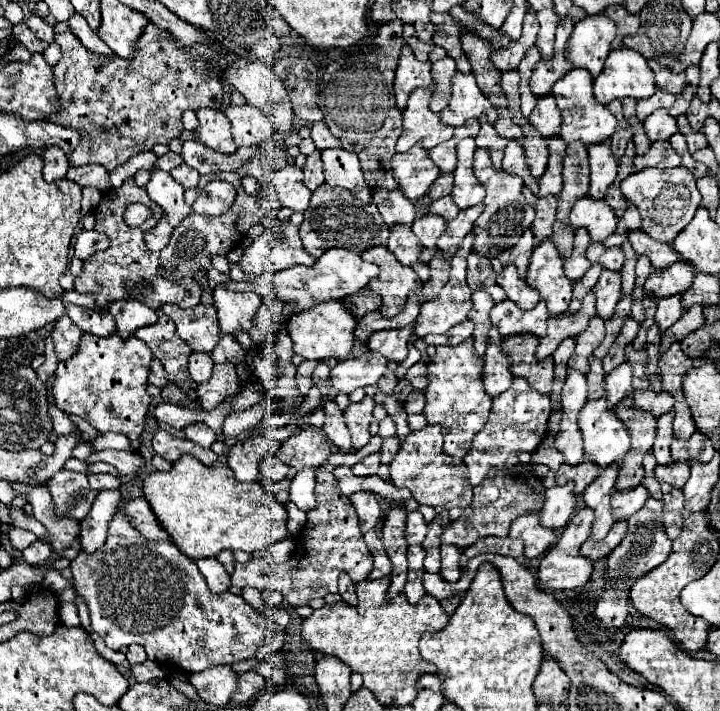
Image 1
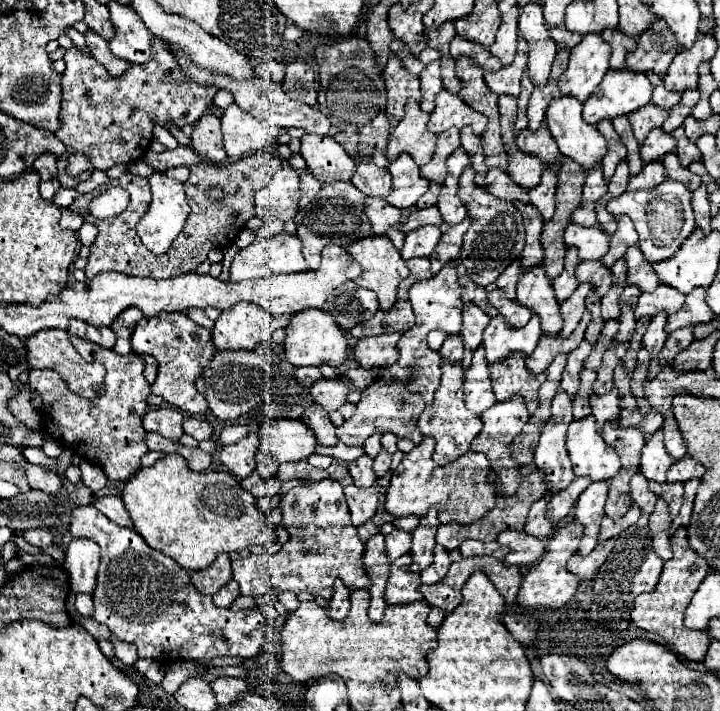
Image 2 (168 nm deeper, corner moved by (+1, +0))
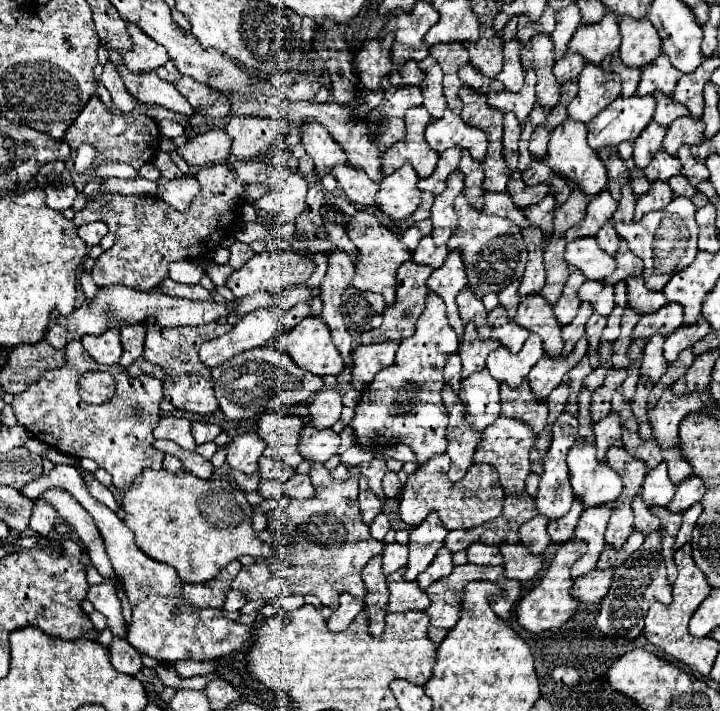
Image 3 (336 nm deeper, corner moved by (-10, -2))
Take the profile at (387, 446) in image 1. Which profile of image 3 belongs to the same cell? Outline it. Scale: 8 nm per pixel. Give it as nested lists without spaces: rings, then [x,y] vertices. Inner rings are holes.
[[[387,472],[385,478],[383,478],[383,492],[385,492],[385,498],[395,498],[399,496],[401,492],[401,482],[397,478],[395,472]]]

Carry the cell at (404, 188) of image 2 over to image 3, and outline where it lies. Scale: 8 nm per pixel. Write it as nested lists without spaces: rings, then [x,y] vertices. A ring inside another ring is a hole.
[[[403,164],[391,176],[385,176],[375,196],[375,206],[391,220],[405,220],[413,214],[421,200],[417,190],[417,174],[409,164]]]

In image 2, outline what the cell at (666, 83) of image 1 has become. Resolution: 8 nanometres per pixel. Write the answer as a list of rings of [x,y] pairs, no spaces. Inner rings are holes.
[[[656,84],[654,86],[654,94],[652,94],[652,104],[660,106],[660,108],[672,108],[674,104],[680,102],[680,94],[678,92],[672,92],[672,90],[666,90],[664,84]]]

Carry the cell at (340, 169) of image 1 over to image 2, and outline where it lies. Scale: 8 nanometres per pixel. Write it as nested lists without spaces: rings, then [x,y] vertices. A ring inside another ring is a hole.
[[[304,134],[302,142],[302,158],[306,166],[320,182],[334,180],[352,180],[352,172],[356,170],[356,162],[346,154],[346,150],[332,140],[330,136]]]

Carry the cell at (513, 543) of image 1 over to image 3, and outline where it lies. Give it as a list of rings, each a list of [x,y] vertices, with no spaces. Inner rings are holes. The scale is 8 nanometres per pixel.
[[[479,542],[469,546],[467,560],[471,564],[483,564],[483,566],[501,566],[503,564],[499,546],[487,546],[487,544],[479,544]]]

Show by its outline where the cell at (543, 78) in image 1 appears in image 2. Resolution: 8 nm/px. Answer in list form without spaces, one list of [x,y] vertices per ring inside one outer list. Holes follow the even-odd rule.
[[[548,82],[544,88],[534,88],[530,100],[528,100],[528,128],[536,130],[544,122],[544,112],[548,108],[548,98],[552,92],[560,92],[556,82]]]

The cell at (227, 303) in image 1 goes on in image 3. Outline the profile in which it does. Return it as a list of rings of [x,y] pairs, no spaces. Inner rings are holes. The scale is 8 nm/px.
[[[273,306],[257,308],[245,314],[241,322],[233,326],[231,332],[205,342],[199,348],[199,360],[205,366],[215,368],[239,352],[245,352],[249,348],[261,348],[279,332],[281,320],[283,320],[283,310]]]

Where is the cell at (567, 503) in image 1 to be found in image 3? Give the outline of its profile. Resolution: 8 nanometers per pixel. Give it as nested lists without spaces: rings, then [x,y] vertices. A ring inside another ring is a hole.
[[[535,516],[523,526],[519,526],[519,542],[529,548],[531,554],[543,554],[545,548],[551,544],[547,534],[549,520],[543,516]]]

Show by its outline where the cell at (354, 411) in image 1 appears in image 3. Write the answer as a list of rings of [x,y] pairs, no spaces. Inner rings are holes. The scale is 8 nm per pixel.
[[[437,294],[427,296],[427,306],[417,320],[417,330],[411,338],[405,338],[397,350],[395,364],[381,370],[371,386],[363,392],[357,408],[355,418],[351,422],[351,428],[355,430],[355,436],[361,446],[367,448],[379,448],[389,444],[407,444],[415,452],[415,462],[421,466],[427,460],[431,460],[435,454],[443,454],[447,450],[447,412],[441,402],[441,390],[443,390],[443,368],[447,362],[447,356],[455,354],[459,348],[459,340],[455,330],[449,326],[443,300]]]

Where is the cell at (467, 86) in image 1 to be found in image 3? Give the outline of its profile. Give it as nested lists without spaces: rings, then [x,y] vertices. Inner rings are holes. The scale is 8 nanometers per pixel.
[[[447,110],[443,114],[443,118],[433,120],[427,130],[425,130],[425,140],[431,146],[431,150],[435,152],[445,152],[451,146],[461,146],[465,150],[469,150],[471,158],[481,162],[485,158],[487,152],[487,136],[483,130],[467,126],[461,116],[451,114],[451,110]]]

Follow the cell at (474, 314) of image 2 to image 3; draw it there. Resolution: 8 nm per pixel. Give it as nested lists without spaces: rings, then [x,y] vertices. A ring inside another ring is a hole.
[[[469,322],[463,338],[459,340],[459,356],[463,362],[461,378],[469,378],[473,372],[483,370],[489,352],[493,352],[497,346],[499,342],[493,340],[477,340],[477,328],[473,322]]]

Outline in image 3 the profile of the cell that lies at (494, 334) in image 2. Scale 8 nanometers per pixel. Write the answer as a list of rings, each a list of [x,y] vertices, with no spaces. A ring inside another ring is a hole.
[[[529,334],[525,346],[519,354],[511,354],[503,346],[493,350],[487,358],[487,370],[497,382],[505,382],[511,388],[517,388],[527,372],[539,362],[543,356],[543,344],[537,334]]]

